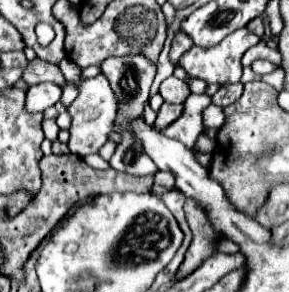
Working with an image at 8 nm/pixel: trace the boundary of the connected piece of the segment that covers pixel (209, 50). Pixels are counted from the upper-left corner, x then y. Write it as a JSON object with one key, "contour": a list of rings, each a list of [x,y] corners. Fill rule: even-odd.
{"contour":[[[246,27],[224,37],[214,47],[192,47],[186,51],[178,65],[192,77],[200,77],[206,83],[236,83],[242,75],[242,55],[260,41],[258,35]]]}

